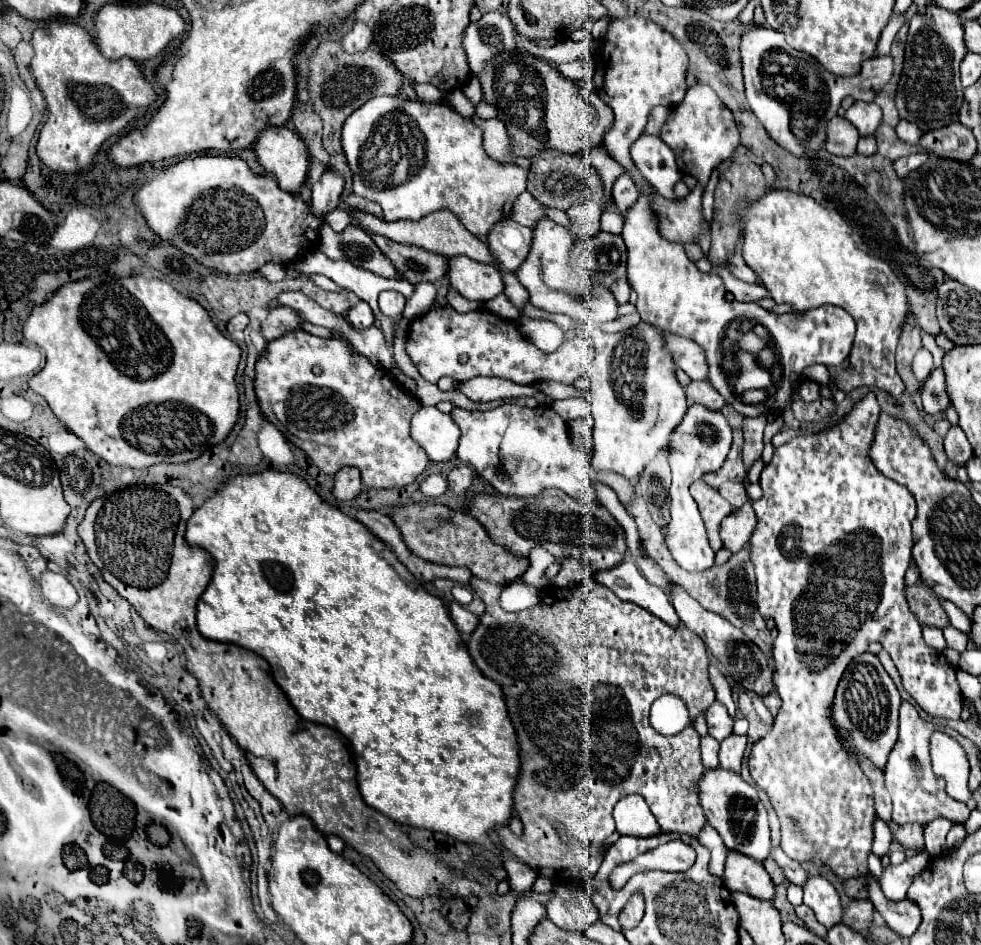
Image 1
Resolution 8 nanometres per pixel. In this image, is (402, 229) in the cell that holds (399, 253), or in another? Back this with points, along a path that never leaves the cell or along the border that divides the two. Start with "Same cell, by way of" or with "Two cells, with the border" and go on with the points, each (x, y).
Two cells, with the border (370, 233), (386, 236), (396, 243), (414, 244), (416, 247), (425, 248), (425, 250), (440, 254), (448, 259)

